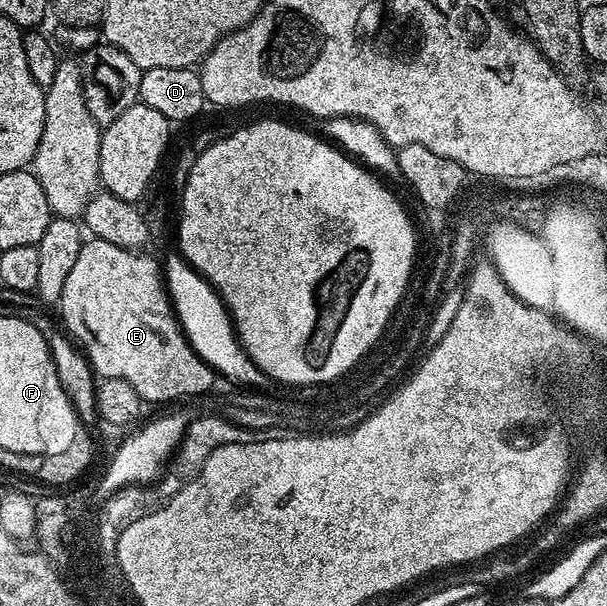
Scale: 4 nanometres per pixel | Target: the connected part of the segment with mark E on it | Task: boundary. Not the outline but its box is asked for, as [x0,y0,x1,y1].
[59,238,214,404]

